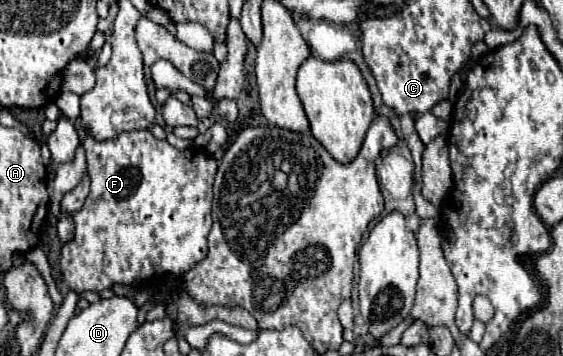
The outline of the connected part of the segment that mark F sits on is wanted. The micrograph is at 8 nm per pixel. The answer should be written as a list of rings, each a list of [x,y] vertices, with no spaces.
[[[139,129],[139,131],[129,131],[129,133],[121,133],[121,137],[115,137],[113,141],[93,141],[93,137],[89,137],[87,131],[87,139],[83,143],[85,149],[85,157],[87,157],[87,171],[91,177],[91,193],[85,201],[85,205],[81,207],[81,211],[75,213],[73,221],[75,221],[75,237],[71,243],[63,245],[61,251],[61,271],[63,271],[63,279],[67,283],[69,289],[83,293],[83,291],[95,291],[101,293],[103,289],[115,287],[115,285],[127,285],[127,287],[139,287],[145,279],[163,275],[163,273],[171,273],[177,277],[183,277],[191,267],[195,267],[199,261],[203,261],[207,257],[207,235],[211,231],[211,187],[213,187],[213,179],[217,173],[217,161],[211,155],[205,155],[199,149],[185,149],[179,151],[175,147],[171,147],[165,139],[159,141],[153,137],[151,131],[147,129]]]

